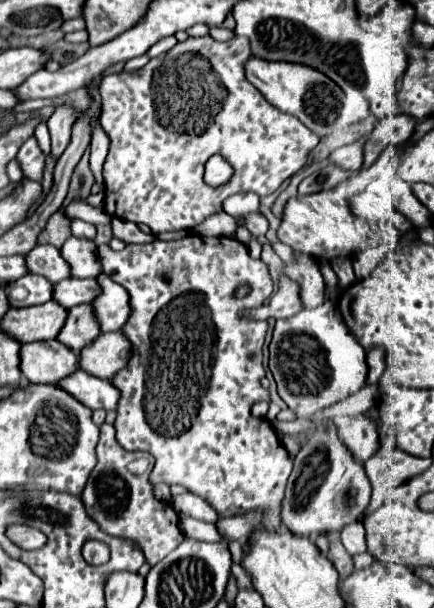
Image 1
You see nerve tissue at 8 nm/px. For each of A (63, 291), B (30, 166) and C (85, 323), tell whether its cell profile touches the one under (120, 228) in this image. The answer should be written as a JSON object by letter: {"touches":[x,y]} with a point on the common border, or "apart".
{"A":"apart","B":"apart","C":"apart"}

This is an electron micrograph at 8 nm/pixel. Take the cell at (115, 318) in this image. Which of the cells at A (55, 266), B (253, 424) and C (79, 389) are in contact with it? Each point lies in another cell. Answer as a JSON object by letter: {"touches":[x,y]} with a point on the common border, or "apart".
{"A":"apart","B":{"touches":[125,291]},"C":"apart"}

